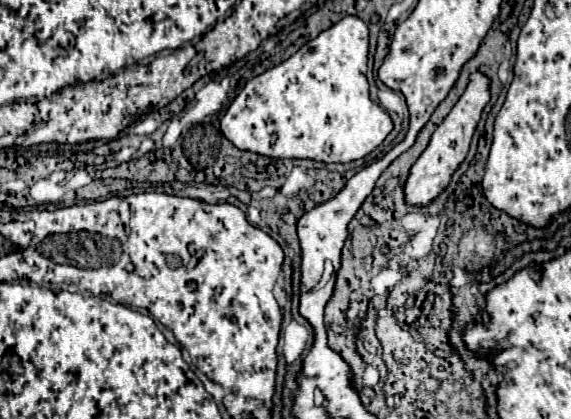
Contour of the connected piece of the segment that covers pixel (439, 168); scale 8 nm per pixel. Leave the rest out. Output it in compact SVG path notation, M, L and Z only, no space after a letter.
M477 72L471 76L467 90L459 98L459 102L453 106L449 116L443 120L443 124L431 136L429 146L423 150L419 160L413 164L409 180L405 184L405 200L409 204L423 206L423 204L431 202L433 198L437 198L437 194L447 188L453 170L465 160L465 156L469 152L469 142L473 138L473 130L475 130L487 102L489 102L489 78L485 74Z

